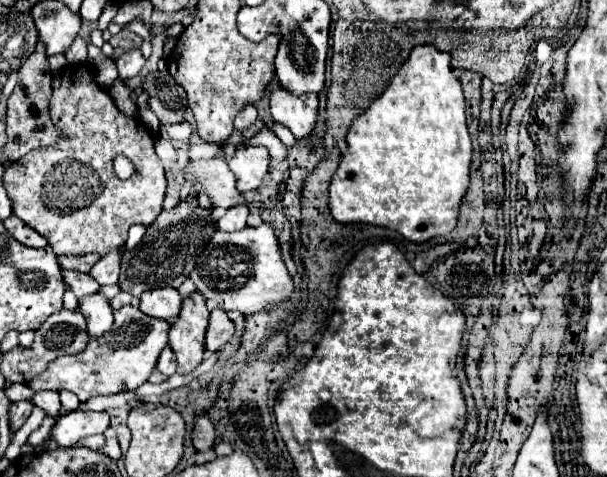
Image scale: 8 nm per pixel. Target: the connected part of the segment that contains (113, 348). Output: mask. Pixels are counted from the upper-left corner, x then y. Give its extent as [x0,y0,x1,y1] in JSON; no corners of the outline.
[29,306,171,402]

